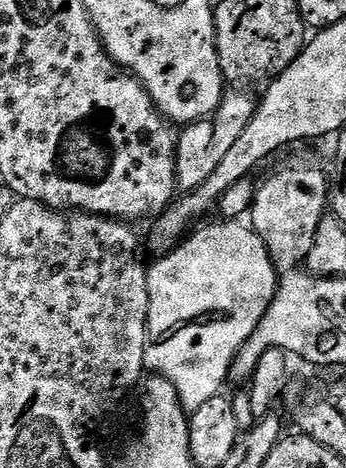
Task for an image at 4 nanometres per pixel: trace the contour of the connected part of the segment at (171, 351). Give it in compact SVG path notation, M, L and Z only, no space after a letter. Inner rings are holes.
M222 223L226 225L210 225L207 229L195 228L174 249L166 256L157 258L146 271L146 291L148 293L148 315L146 316L146 350L144 351L144 359L146 360L146 369L151 374L163 377L164 380L170 381L172 387L178 393L178 399L182 408L187 411L193 411L204 407L204 403L208 403L208 399L219 396L223 392L222 384L228 381L230 377L230 367L233 365L236 355L244 347L244 343L252 335L252 331L256 331L256 327L260 323L260 319L268 311L268 307L274 298L274 292L278 289L279 272L274 267L274 262L270 259L270 253L266 250L266 245L258 238L258 234L253 228L242 226L242 223Z

